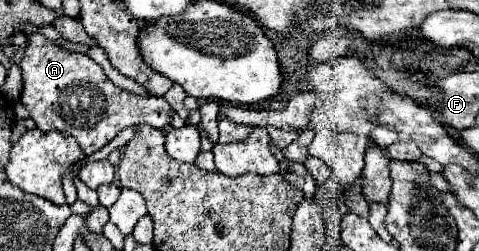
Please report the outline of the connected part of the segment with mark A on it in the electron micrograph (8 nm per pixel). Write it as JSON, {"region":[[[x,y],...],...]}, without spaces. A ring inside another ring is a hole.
{"region":[[[38,32],[28,36],[20,68],[20,100],[36,122],[36,128],[42,132],[58,130],[64,136],[74,136],[86,156],[110,144],[128,126],[146,122],[154,128],[166,128],[170,124],[168,116],[174,112],[164,98],[142,98],[114,86],[90,56],[66,50]]]}

